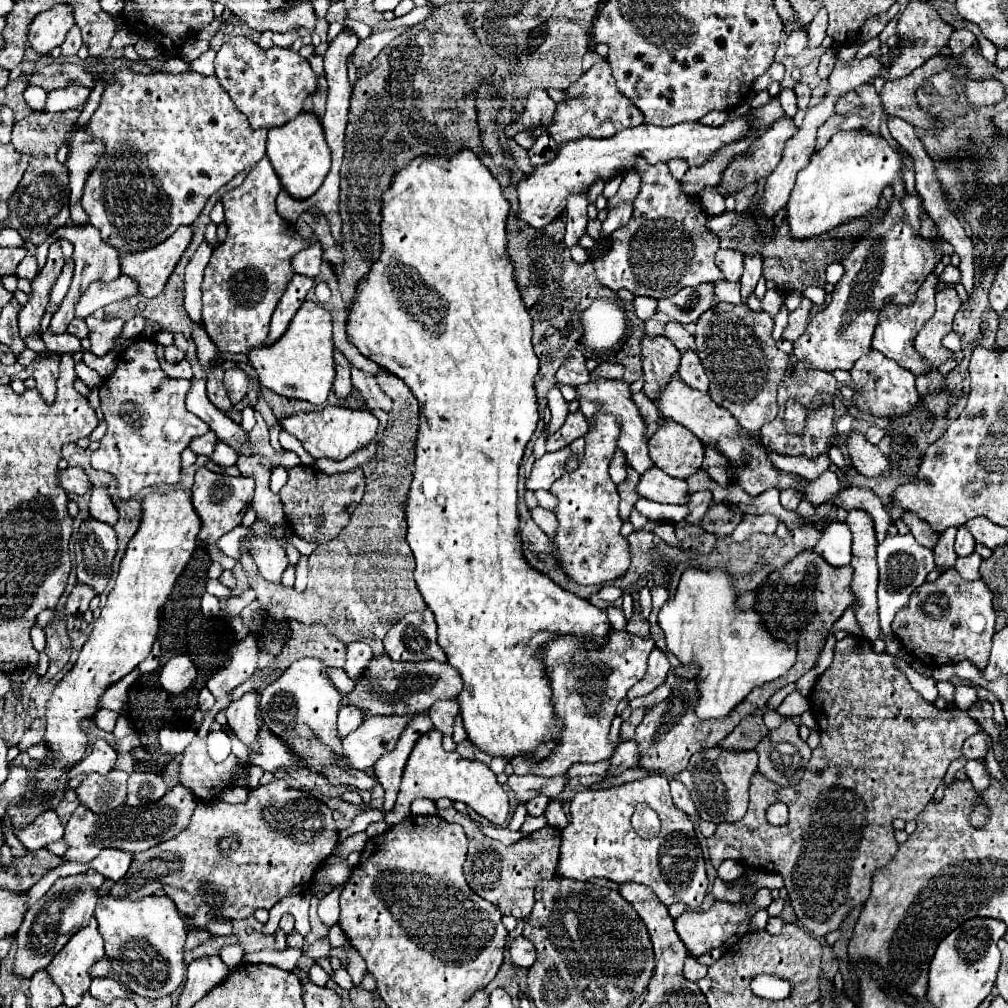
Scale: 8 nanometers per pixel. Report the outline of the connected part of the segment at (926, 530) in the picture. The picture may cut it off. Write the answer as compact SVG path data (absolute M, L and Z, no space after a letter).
M904 511L902 521L910 527L910 533L916 537L918 543L922 543L924 547L930 547L930 549L936 545L938 535L930 529L930 525L924 519L918 519L918 515L914 515L912 511Z

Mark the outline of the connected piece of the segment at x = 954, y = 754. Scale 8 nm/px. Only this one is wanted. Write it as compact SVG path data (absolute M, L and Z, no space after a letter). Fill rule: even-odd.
M848 635L844 637L842 641L836 641L836 647L834 647L834 661L832 665L816 679L814 687L812 687L812 693L810 693L810 707L812 707L812 713L816 717L816 723L818 723L818 733L820 733L820 745L812 751L812 757L810 757L810 763L804 771L804 777L800 779L798 787L778 787L776 783L770 783L770 779L766 779L760 771L756 771L750 779L750 805L748 805L748 811L746 815L738 821L738 823L722 823L718 825L716 833L712 837L708 837L708 851L710 851L710 861L714 867L718 867L724 859L736 859L740 863L748 863L750 867L754 869L760 869L760 871L766 871L766 873L780 873L784 877L784 887L788 889L788 899L790 899L790 905L794 907L794 913L796 917L802 921L802 925L818 939L824 939L830 931L836 931L842 923L842 919L846 919L846 915L854 909L854 907L860 907L864 903L864 899L870 895L870 877L872 873L878 869L878 867L884 867L892 855L896 853L896 839L894 839L894 827L892 827L892 821L896 817L904 817L904 819L916 819L918 813L930 803L936 787L940 785L940 781L944 779L944 773L948 769L948 765L958 759L962 753L962 743L974 735L974 733L980 733L982 731L982 725L968 717L968 711L964 709L958 709L958 707L946 707L946 709L938 709L934 703L922 699L922 695L918 691L912 689L908 677L898 671L894 667L894 659L892 655L888 653L876 653L872 649L872 643L866 639L866 637L854 637L854 635ZM776 801L782 801L788 805L790 809L790 819L786 825L782 827L772 827L766 817L764 817L764 811L770 803L776 803Z

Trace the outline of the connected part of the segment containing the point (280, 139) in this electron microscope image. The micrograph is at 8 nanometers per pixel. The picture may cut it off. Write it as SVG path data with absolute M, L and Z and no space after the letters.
M302 111L294 121L270 129L266 149L266 155L276 175L280 177L280 183L296 199L306 199L314 195L330 171L330 149L326 147L322 135L322 121L316 113Z

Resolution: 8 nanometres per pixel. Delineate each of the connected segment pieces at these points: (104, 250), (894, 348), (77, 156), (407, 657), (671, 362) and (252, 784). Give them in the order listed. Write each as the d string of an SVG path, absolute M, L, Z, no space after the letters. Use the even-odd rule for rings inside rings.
M64 225L53 234L56 239L68 239L74 245L74 263L76 263L76 273L72 277L72 285L68 289L68 295L64 297L60 311L54 313L50 321L50 331L52 333L64 333L68 323L74 319L74 303L80 299L82 291L92 283L92 281L114 281L120 275L120 263L118 263L118 251L110 247L108 243L102 243L102 237L98 235L98 229L94 225Z
M930 273L926 277L926 281L920 285L914 303L910 303L910 305L888 303L880 311L880 319L878 319L874 337L872 337L872 347L874 349L878 349L880 353L884 353L884 357L894 359L898 365L902 365L904 369L912 371L914 375L920 375L920 373L926 373L928 371L926 361L920 355L916 355L912 341L918 335L920 327L924 327L924 321L928 321L934 315L934 293L936 293L936 285L938 285L938 277L934 273Z
M84 129L74 131L74 137L70 139L70 155L66 161L66 167L70 171L70 221L72 223L88 223L86 211L82 211L80 197L84 189L86 175L94 169L102 155L102 143L86 139Z
M430 609L414 611L394 623L384 637L384 651L396 661L446 661L444 651L436 643L436 623Z
M644 335L640 339L640 355L642 355L642 369L644 369L644 393L648 397L654 397L662 385L668 383L668 379L678 371L680 353L670 343L670 339L664 339L662 335Z
M196 733L194 741L184 749L182 761L180 761L180 783L184 783L184 787L188 787L198 801L214 801L226 787L234 785L234 781L238 777L246 777L248 787L256 789L262 775L264 775L264 771L260 767L256 767L252 763L240 763L236 755L230 755L222 763L214 763L206 751L206 739L200 733Z

